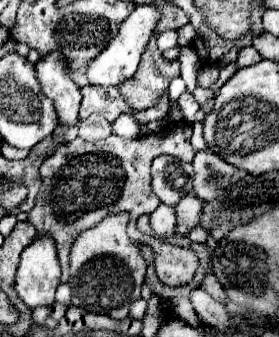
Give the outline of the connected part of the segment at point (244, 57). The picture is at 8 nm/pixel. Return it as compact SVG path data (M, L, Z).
M248 46L248 48L240 50L236 64L238 64L238 68L246 68L246 66L252 66L252 64L256 64L260 60L262 60L262 56L252 46Z

